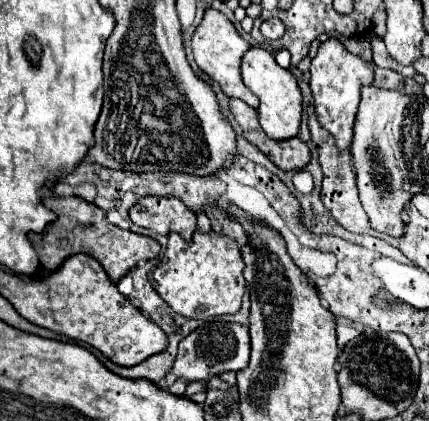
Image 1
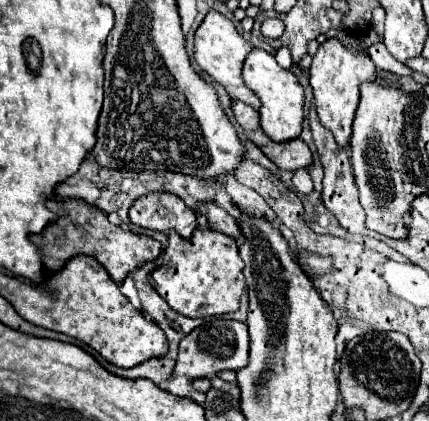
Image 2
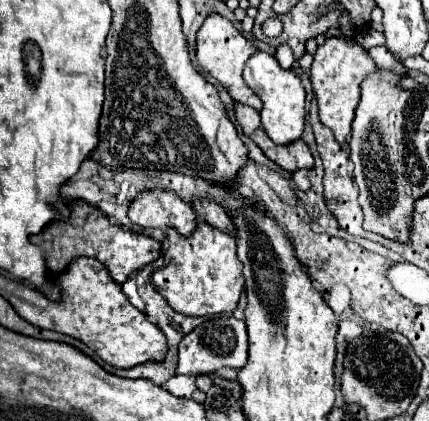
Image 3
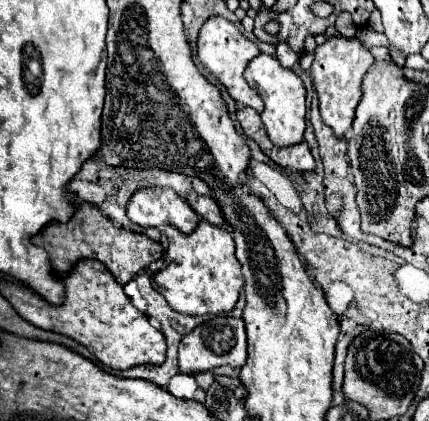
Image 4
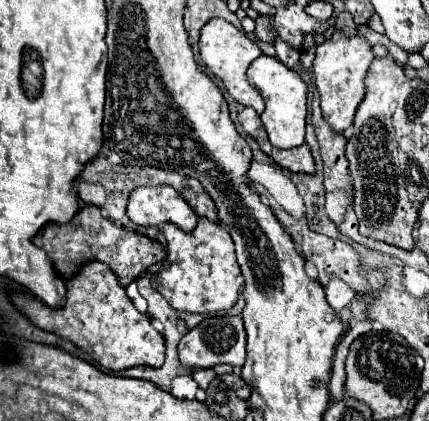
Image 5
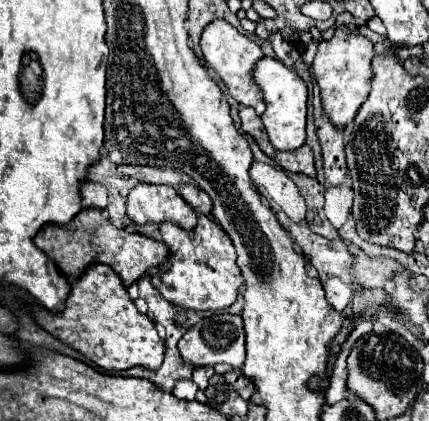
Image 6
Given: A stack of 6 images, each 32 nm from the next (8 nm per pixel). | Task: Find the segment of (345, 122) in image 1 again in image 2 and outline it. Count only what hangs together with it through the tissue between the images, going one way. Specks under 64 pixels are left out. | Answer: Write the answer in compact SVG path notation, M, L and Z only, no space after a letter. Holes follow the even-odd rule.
M328 38L324 44L320 44L312 60L310 86L314 90L316 112L322 126L334 134L340 148L346 148L352 138L352 122L360 102L360 84L372 80L374 76L376 76L374 62L362 52L348 50L338 38Z

